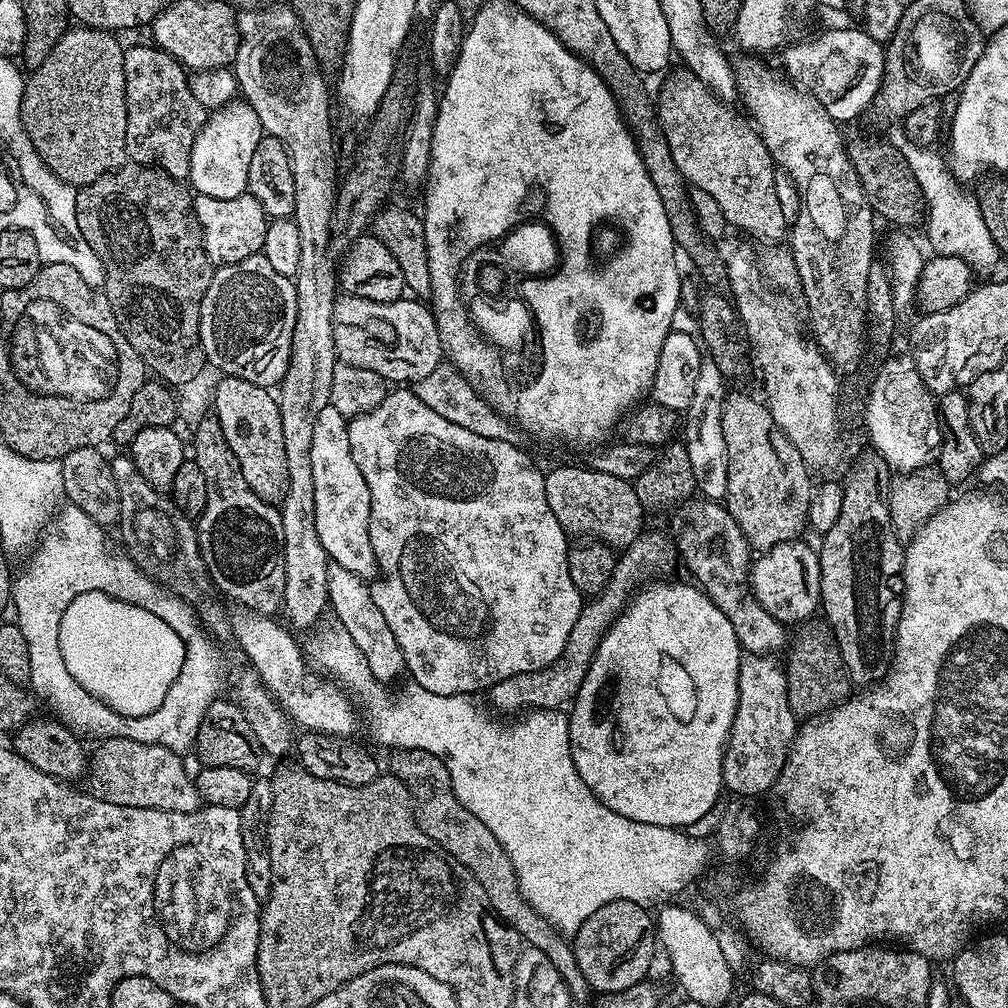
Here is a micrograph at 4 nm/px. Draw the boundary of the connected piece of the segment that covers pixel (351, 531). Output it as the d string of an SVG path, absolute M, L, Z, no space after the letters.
M328 403L318 414L314 424L314 438L310 447L310 465L314 476L314 514L317 515L318 537L325 548L331 563L340 564L358 577L368 578L377 571L374 550L370 546L370 486L366 486L366 478L362 470L358 470L358 462L354 462L354 454L350 450L348 437L348 420L334 406Z

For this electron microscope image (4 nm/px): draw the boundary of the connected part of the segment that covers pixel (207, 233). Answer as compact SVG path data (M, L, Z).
M251 194L238 198L210 198L197 195L194 200L196 221L204 235L204 249L213 265L243 262L246 258L262 253L270 217Z

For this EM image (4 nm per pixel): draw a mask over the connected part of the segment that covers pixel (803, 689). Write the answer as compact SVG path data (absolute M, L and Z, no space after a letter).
M808 622L799 629L796 641L787 649L788 664L786 675L788 678L788 701L790 710L798 718L815 718L838 707L853 695L853 677L844 666L844 659L840 657L840 647L836 644L836 637L827 623Z

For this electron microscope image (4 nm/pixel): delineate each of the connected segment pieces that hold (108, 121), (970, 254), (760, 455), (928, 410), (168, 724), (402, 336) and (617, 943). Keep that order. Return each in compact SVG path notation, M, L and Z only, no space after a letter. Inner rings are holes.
M83 26L69 27L62 39L54 46L54 50L50 50L50 54L46 58L46 62L42 62L42 66L31 69L30 75L27 77L24 85L24 93L22 94L22 102L20 103L20 117L24 123L26 134L30 138L30 142L34 146L34 150L38 150L38 154L42 158L42 162L49 170L54 173L59 180L64 180L73 186L83 186L94 182L100 176L105 176L107 172L114 172L122 167L123 164L129 163L126 154L126 74L124 73L124 49L123 43L119 44L115 40L111 31L103 28L86 28Z
M896 128L896 130L886 135L886 139L906 158L907 166L910 167L911 174L913 174L915 181L918 182L919 188L923 192L926 209L924 227L926 226L926 236L933 248L931 251L942 256L957 256L958 258L962 258L976 270L980 270L980 268L992 268L996 263L1001 263L1002 257L998 246L994 242L994 238L991 237L986 222L983 221L979 197L973 191L971 193L968 189L963 188L950 171L942 169L944 160L936 152L937 149L918 146L909 138L904 129L898 130Z
M736 392L727 397L723 401L723 408L721 414L721 426L722 426L722 438L724 439L723 452L725 458L728 460L729 480L728 480L728 493L726 497L726 507L728 513L734 518L734 522L738 522L738 526L742 530L742 534L748 539L749 545L756 550L767 550L778 546L782 542L787 540L795 540L801 535L800 531L806 528L808 524L808 511L811 510L814 503L814 483L812 484L810 471L807 466L803 464L802 455L798 454L798 450L791 444L790 438L786 436L779 428L778 423L774 422L774 418L771 417L771 412L768 409L765 401L758 398L755 400L752 396L747 396L744 392Z
M906 350L900 354L896 352L882 360L873 375L871 394L864 409L864 422L866 418L866 428L875 447L873 449L883 457L888 464L889 471L904 475L925 468L931 461L930 456L933 457L941 447L942 426L935 403L937 404L935 396L922 382L921 375L916 370L915 358L911 351Z
M32 644L30 688L41 701L48 700L49 706L57 712L53 713L58 717L60 723L67 726L77 736L81 738L100 736L99 738L118 740L130 738L134 742L143 744L161 744L163 748L169 748L170 751L177 754L184 754L187 748L189 751L195 745L200 723L210 703L210 696L204 693L203 687L198 686L192 692L184 688L184 692L180 692L180 684L174 681L176 688L170 686L166 698L156 710L141 717L126 717L125 714L116 713L111 706L92 696L90 691L76 682L66 670L64 662L60 664L60 660L56 660L56 664L48 664L48 660L52 660L52 648L56 646L57 644Z
M344 294L333 306L332 326L337 357L343 363L353 364L362 370L374 370L374 374L381 376L385 382L397 380L395 383L400 386L407 385L407 380L417 382L442 363L442 345L433 309L416 298L401 298L383 304Z
M629 900L606 902L574 933L571 941L578 970L586 978L589 989L597 993L621 992L641 983L652 968L652 959L658 952L658 928L647 907Z

